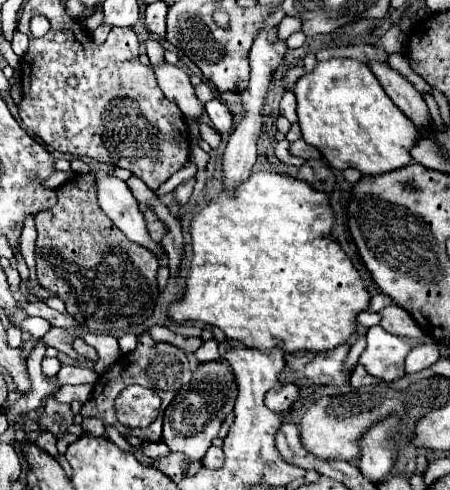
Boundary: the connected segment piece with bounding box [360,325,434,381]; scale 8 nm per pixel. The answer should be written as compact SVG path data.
M380 325L370 327L366 337L368 337L368 347L360 355L360 363L368 369L370 375L376 375L388 381L404 375L404 359L414 347L434 343L434 339L428 335L424 335L422 339L392 335L384 331Z

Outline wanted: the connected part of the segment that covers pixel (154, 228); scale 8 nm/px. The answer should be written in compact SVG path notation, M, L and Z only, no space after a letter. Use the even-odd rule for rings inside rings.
M150 209L144 211L144 221L146 221L146 229L148 229L148 235L152 237L152 241L160 243L162 235L164 235L164 225L158 221L158 217Z

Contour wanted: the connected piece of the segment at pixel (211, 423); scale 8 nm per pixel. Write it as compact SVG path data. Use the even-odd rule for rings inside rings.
M220 361L200 363L192 375L192 381L178 391L170 407L164 411L164 435L162 441L170 447L172 453L184 453L190 459L200 461L206 449L212 445L212 439L218 437L222 419L232 411L236 401L236 383L234 373L228 365Z

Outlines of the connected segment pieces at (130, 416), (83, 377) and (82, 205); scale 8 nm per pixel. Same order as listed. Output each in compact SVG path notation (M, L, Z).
M130 385L126 387L114 401L116 419L124 427L148 427L160 411L160 399L154 391L142 387L142 385Z
M62 365L56 375L58 385L94 385L98 381L98 373L88 365Z
M78 173L62 187L56 189L58 201L52 209L40 211L36 219L36 269L38 283L52 295L66 303L66 311L88 329L96 333L112 333L144 323L158 299L156 273L158 265L138 265L138 243L126 239L126 235L112 223L112 219L98 207L94 177L90 173Z

